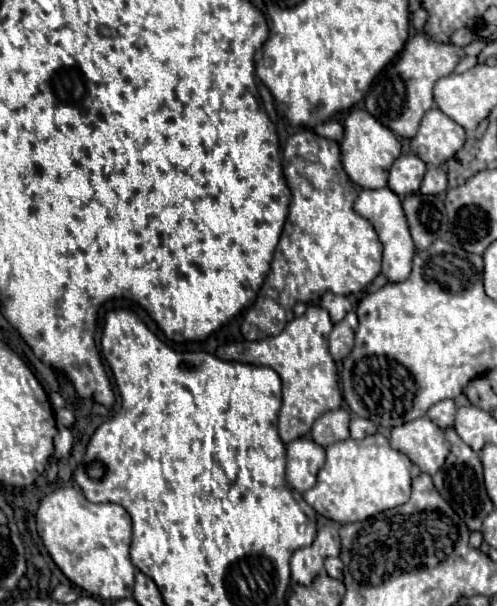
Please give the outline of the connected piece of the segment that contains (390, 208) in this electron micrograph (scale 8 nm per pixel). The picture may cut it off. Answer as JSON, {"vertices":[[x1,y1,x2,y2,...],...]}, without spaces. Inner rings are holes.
{"vertices":[[378,188,378,190,360,190,356,202,354,202,354,210,364,216,366,220,372,222,372,226,378,232,378,238,384,246,384,256,382,256,382,274,388,278,388,282,402,282,406,280,406,276,410,274,410,266,412,266,412,256,414,256,414,242,412,236,408,232,408,224,406,224,406,216,402,212,402,204,400,198,390,192,390,188]]}

